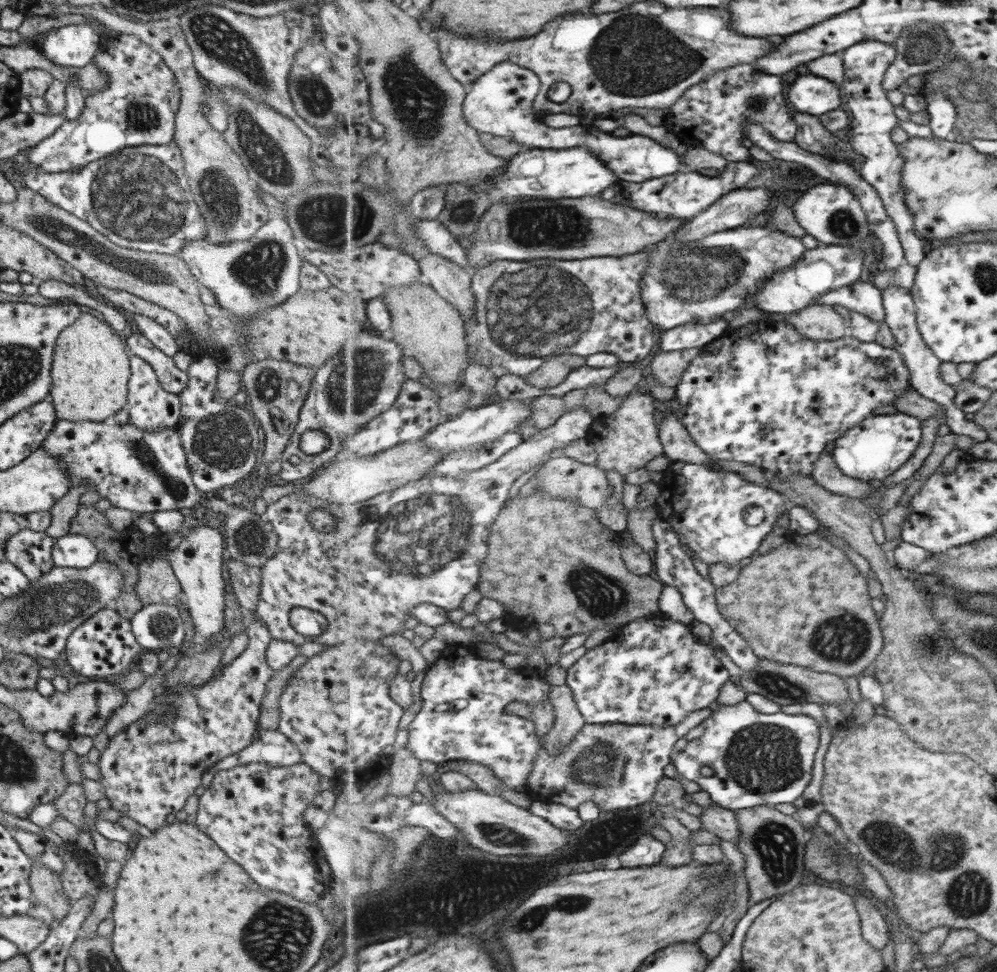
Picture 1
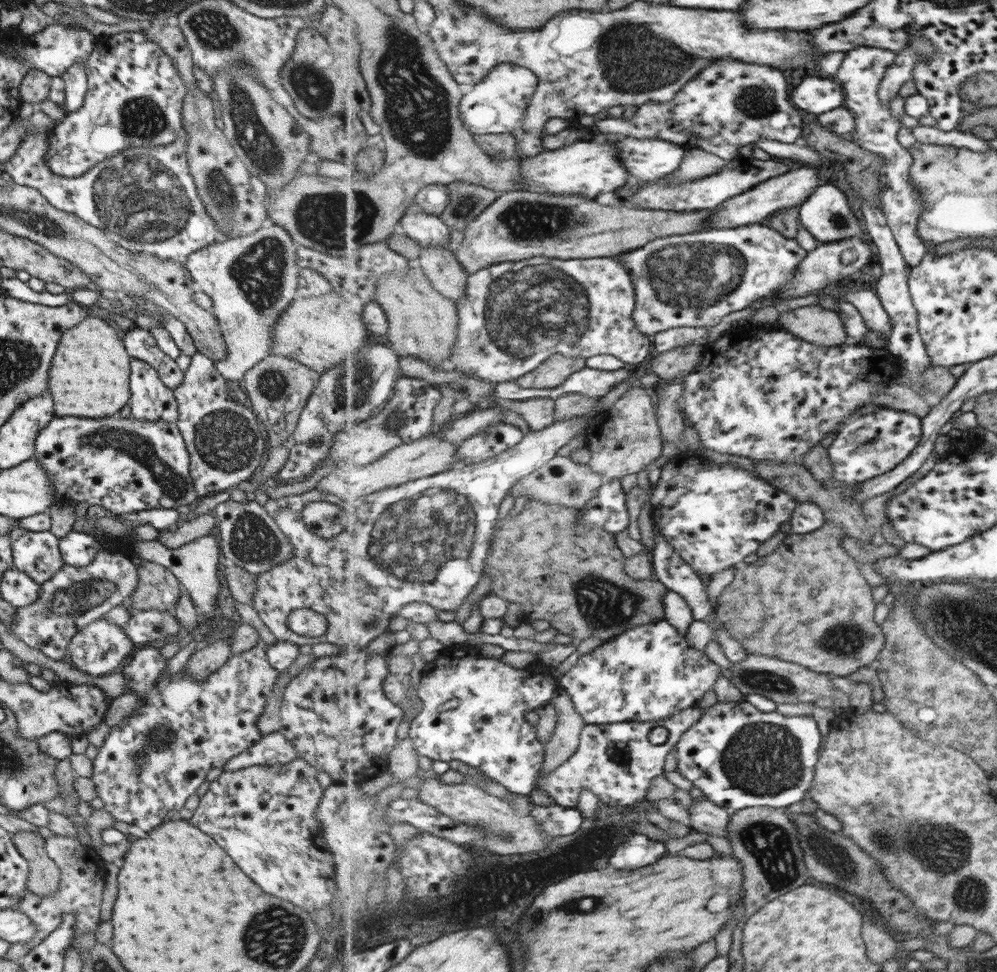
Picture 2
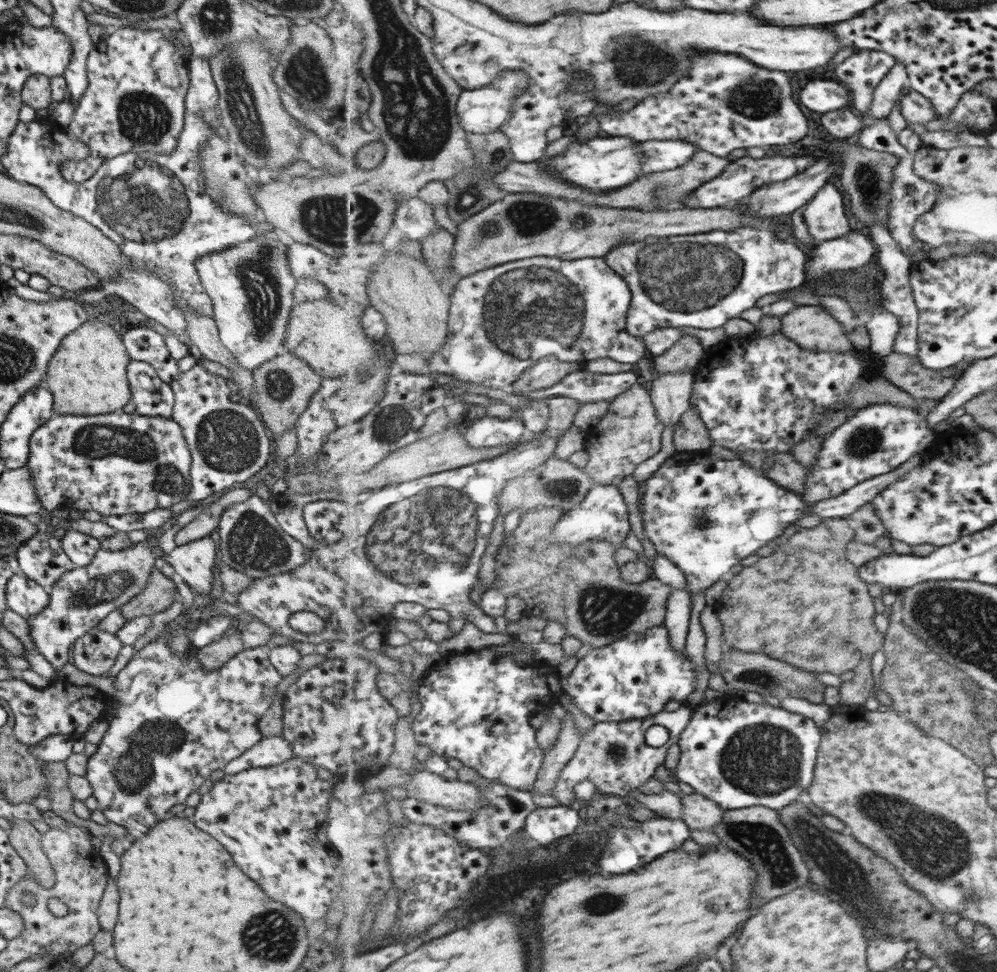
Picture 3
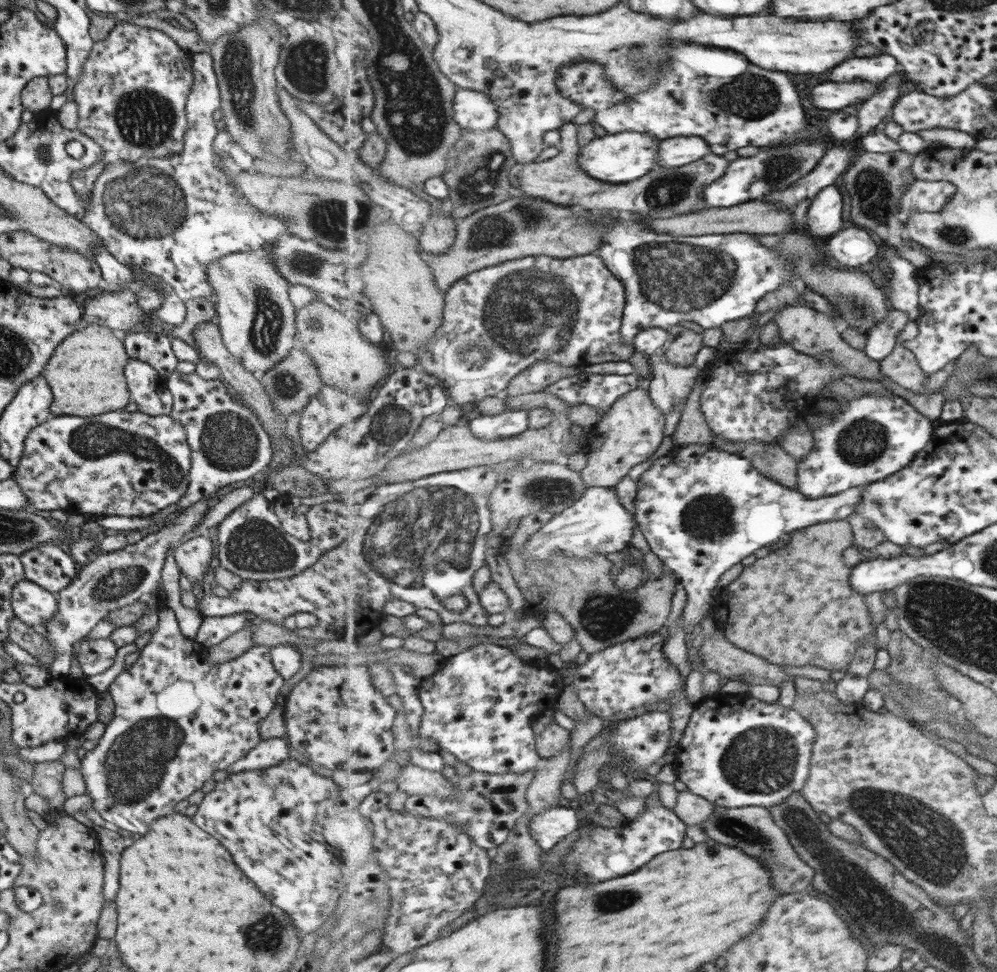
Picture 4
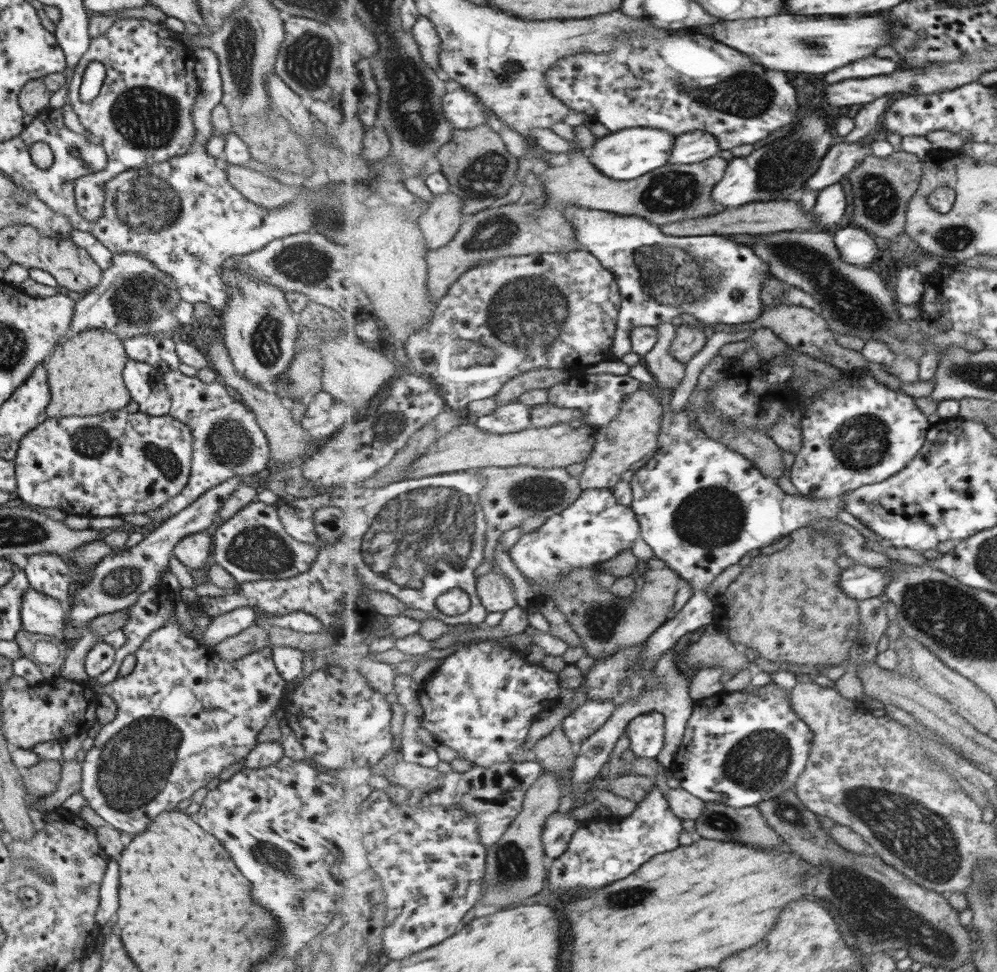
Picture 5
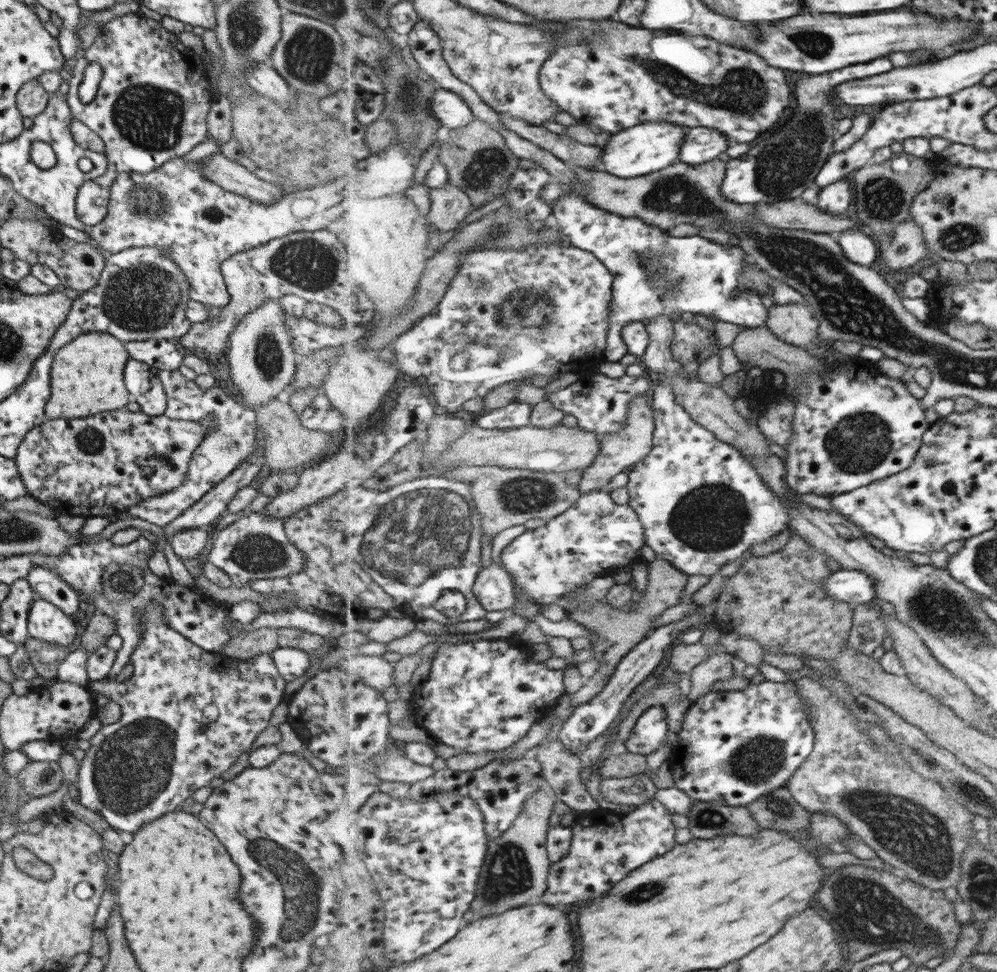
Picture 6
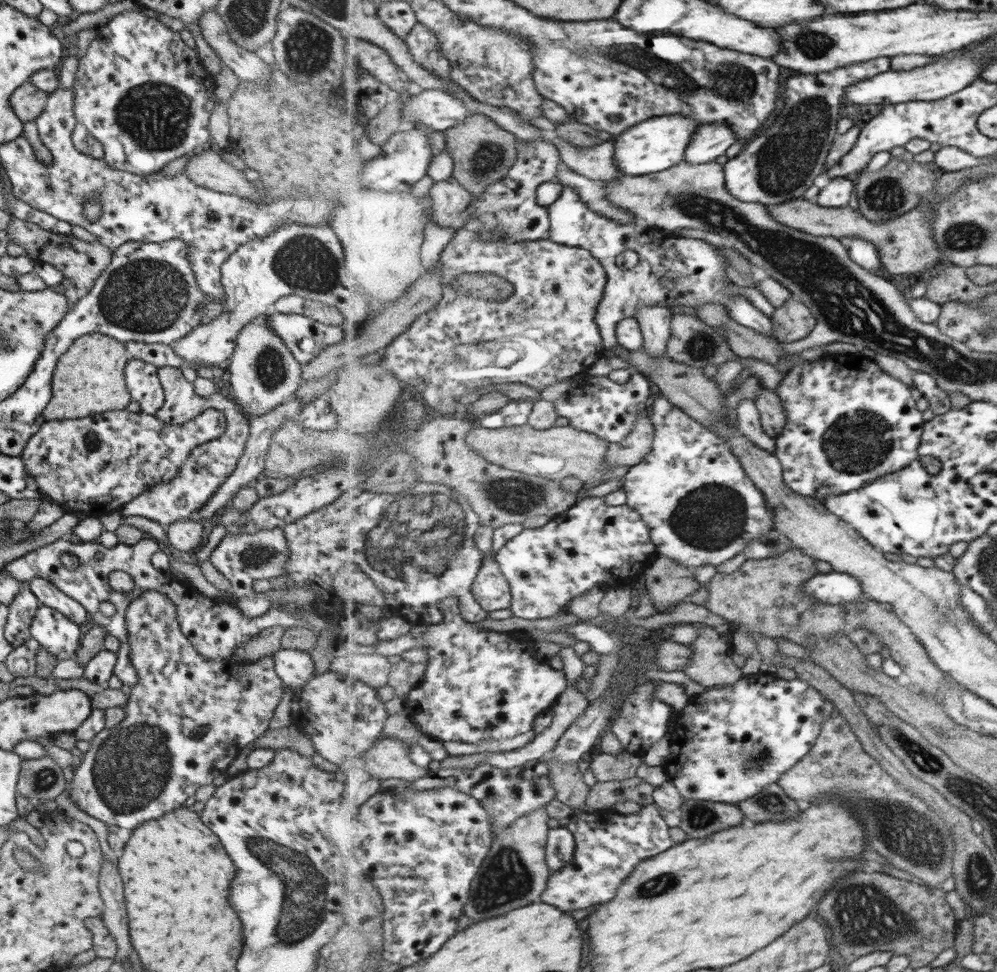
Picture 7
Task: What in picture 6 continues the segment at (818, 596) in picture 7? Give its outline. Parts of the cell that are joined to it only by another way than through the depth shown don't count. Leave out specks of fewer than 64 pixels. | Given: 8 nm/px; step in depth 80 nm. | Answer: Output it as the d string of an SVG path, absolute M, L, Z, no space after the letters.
M841 568L835 571L824 580L824 589L835 600L852 603L855 607L876 598L874 582L860 570Z

